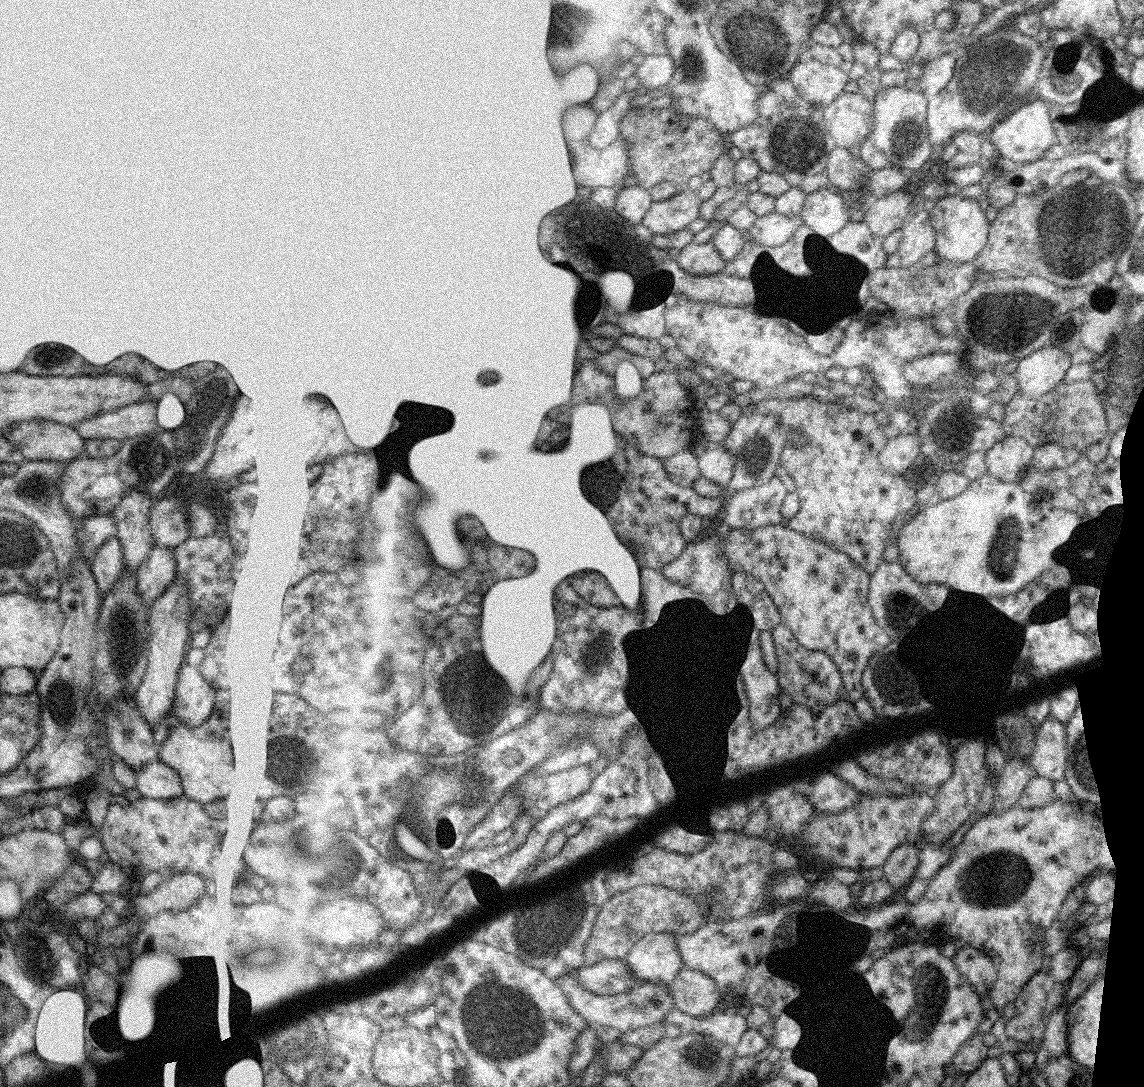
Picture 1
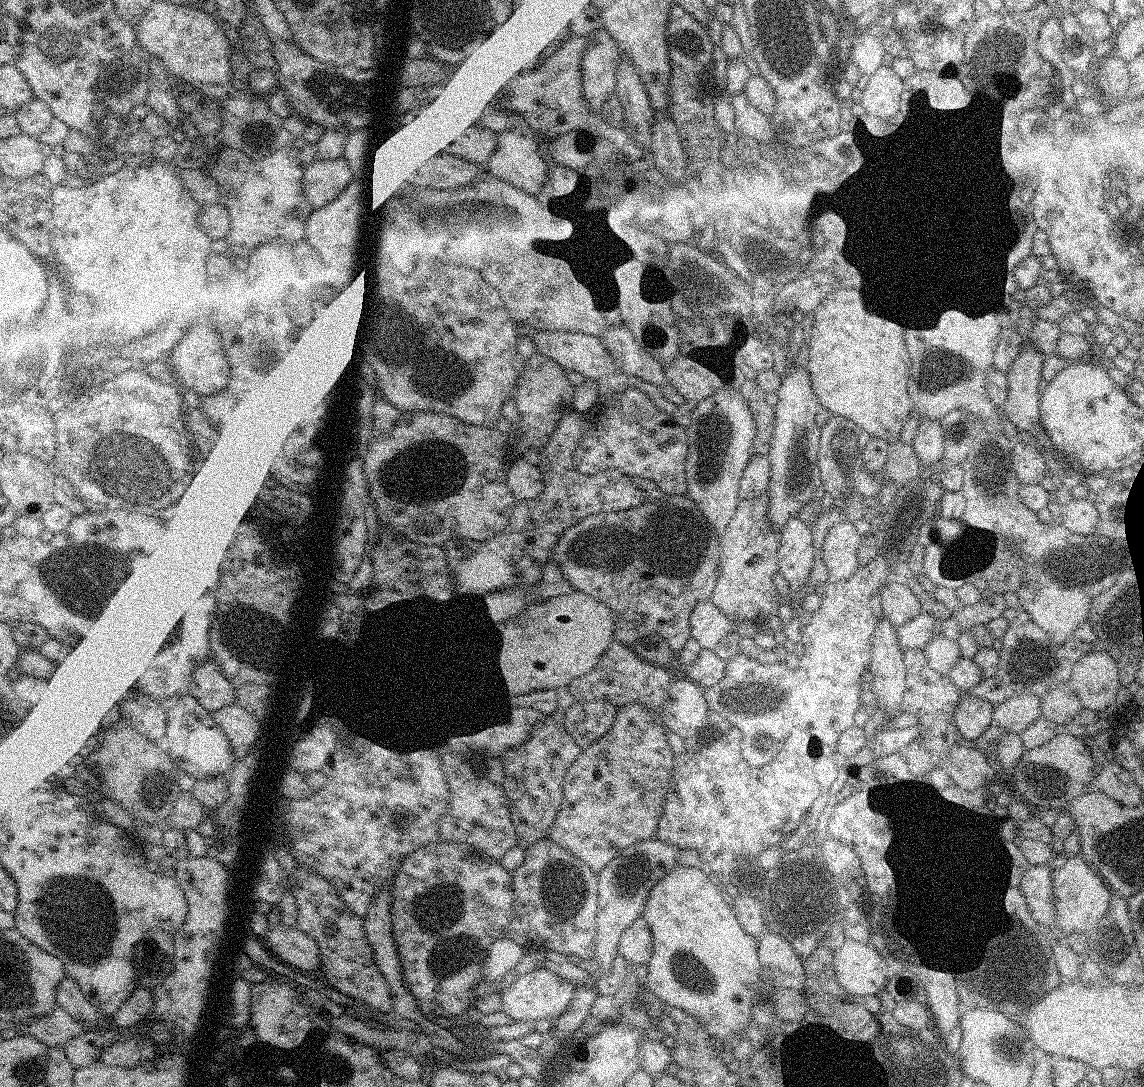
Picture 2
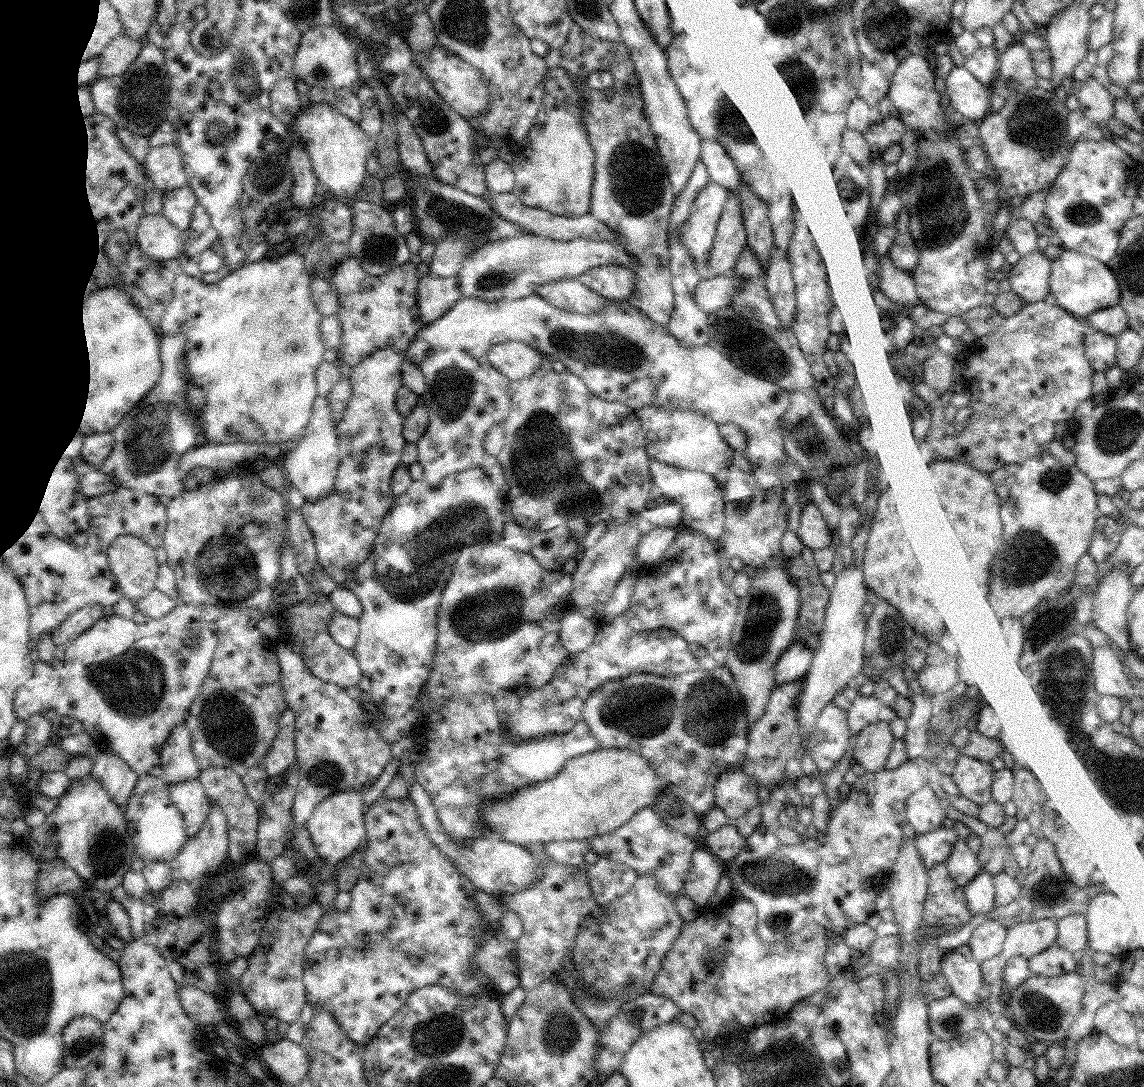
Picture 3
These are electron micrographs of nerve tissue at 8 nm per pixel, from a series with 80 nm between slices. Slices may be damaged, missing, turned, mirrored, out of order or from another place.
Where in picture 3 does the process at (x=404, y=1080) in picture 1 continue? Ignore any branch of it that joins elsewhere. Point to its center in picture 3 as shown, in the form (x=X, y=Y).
(x=133, y=564)

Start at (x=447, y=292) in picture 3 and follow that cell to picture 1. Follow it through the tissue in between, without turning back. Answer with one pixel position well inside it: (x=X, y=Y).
(x=159, y=781)

